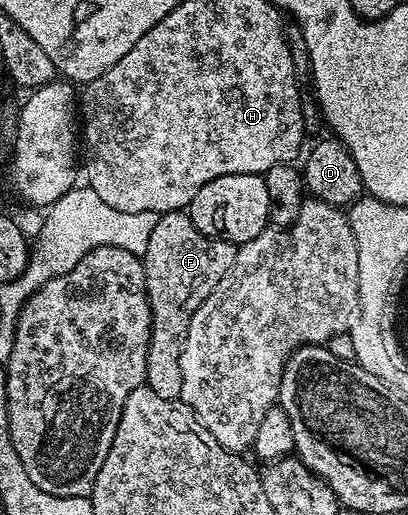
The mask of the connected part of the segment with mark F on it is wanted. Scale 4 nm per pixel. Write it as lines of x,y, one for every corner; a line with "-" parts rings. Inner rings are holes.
175,209
157,216
154,231
150,231
150,243
142,255
146,295
152,312
150,343
146,355
144,380
162,399
180,400
182,395
182,351
186,347
186,335
190,331
190,319
194,311
222,283
222,279
234,267
237,246
229,241
202,235
190,219
187,211

